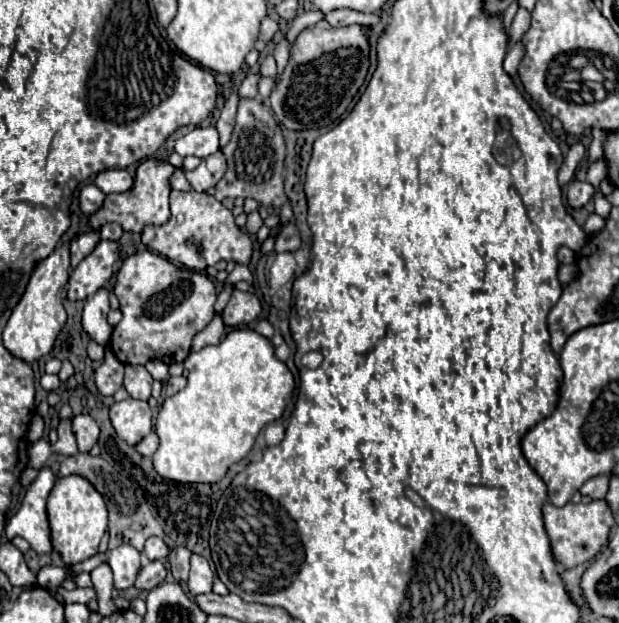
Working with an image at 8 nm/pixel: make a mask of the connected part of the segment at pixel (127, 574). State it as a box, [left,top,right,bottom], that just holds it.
[70,545,140,591]

